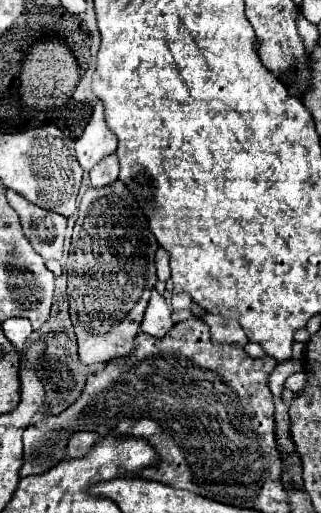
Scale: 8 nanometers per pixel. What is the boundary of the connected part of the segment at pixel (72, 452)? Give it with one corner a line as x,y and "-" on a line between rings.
80,431
80,433
72,433
66,445
66,453
68,457
76,459
76,457
84,457
84,453
88,453
88,449
96,443
98,435
94,431

